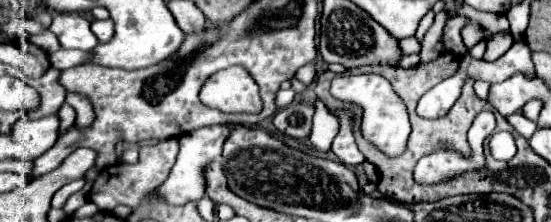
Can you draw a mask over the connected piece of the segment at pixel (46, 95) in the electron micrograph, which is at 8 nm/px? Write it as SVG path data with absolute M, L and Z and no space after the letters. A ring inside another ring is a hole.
M42 76L38 80L24 80L28 86L36 88L40 94L40 104L36 110L30 110L38 116L50 116L56 114L56 106L64 104L64 88L58 82L58 76Z

